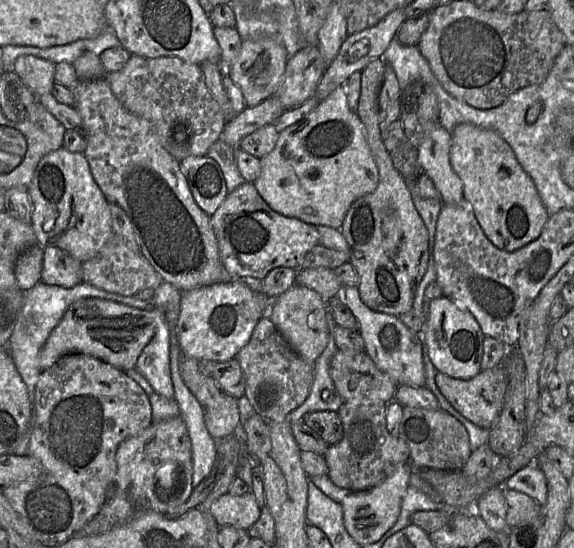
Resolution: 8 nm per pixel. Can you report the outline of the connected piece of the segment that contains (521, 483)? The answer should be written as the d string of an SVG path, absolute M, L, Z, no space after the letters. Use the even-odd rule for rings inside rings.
M537 464L521 468L504 483L504 487L522 492L543 505L547 498L545 475Z

